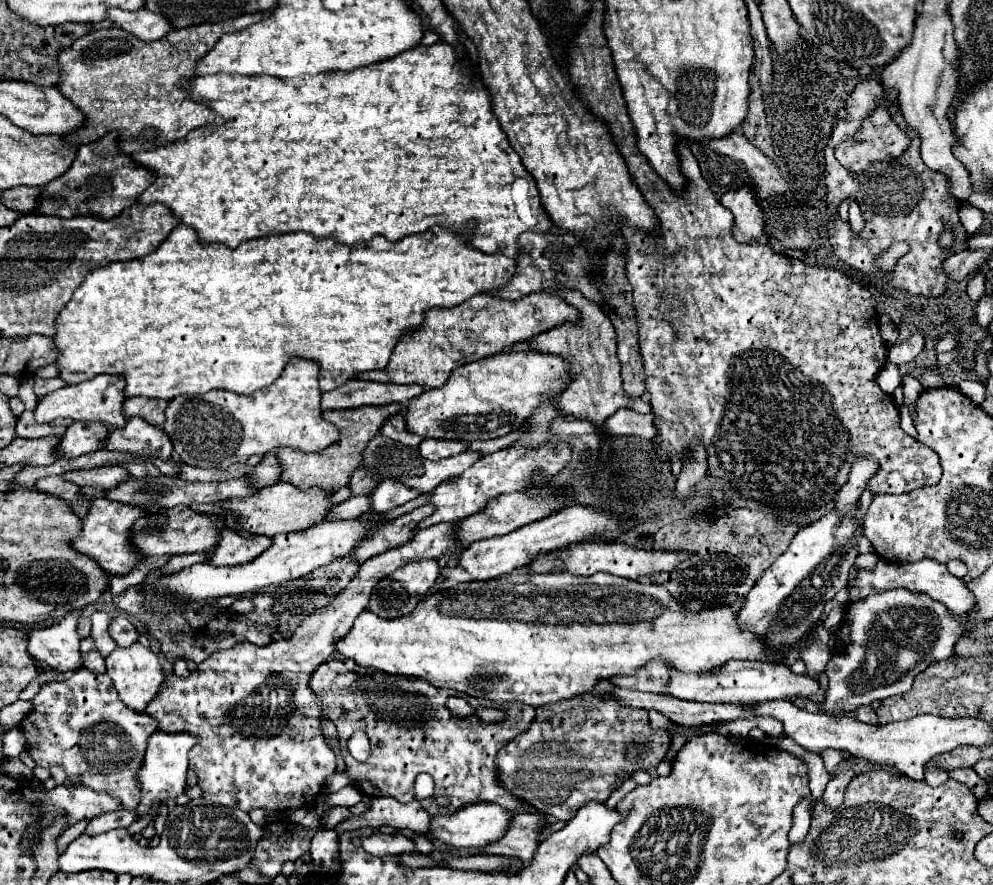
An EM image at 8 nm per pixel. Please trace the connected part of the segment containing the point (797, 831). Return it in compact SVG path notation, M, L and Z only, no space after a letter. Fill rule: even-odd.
M810 797L802 799L798 803L798 807L794 809L794 823L792 823L792 829L790 829L790 843L800 843L800 835L806 835L808 833L808 827L810 827L810 813L808 813L808 803L810 803Z

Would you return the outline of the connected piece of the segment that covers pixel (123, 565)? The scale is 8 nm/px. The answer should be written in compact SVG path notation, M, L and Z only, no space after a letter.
M92 499L88 517L84 519L84 531L72 543L72 547L78 553L94 557L102 565L102 569L106 569L108 573L126 575L142 559L140 555L136 555L136 551L132 551L132 543L128 543L128 531L132 531L136 519L140 519L144 515L146 515L146 511L142 507L132 507L132 505L116 503L110 499Z

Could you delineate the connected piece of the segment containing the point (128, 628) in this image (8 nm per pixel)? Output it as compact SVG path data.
M118 617L118 619L112 621L112 625L110 625L110 635L112 635L112 639L114 639L120 647L130 647L130 645L136 643L138 637L140 637L140 633L138 633L138 629L134 627L134 623L128 621L126 617Z

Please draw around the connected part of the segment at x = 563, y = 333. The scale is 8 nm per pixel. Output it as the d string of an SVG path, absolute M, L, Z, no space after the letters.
M560 287L556 289L556 293L582 313L580 325L564 323L546 333L540 333L534 339L530 339L530 349L536 349L540 353L554 353L568 359L572 367L572 381L558 399L552 399L552 405L556 405L564 415L574 419L588 419L600 429L604 421L620 407L640 407L644 401L634 401L626 397L622 389L620 361L616 357L616 333L610 319L602 313L602 309L596 303L584 299L580 291Z

